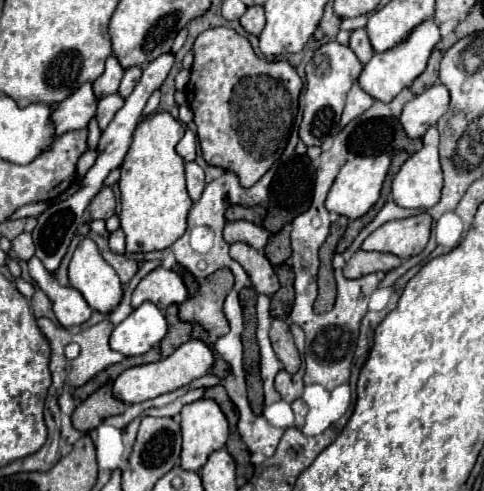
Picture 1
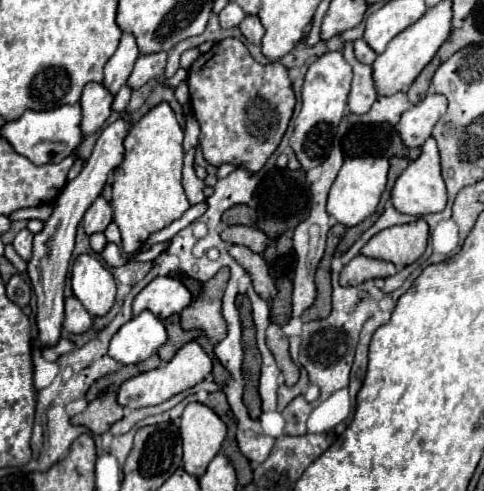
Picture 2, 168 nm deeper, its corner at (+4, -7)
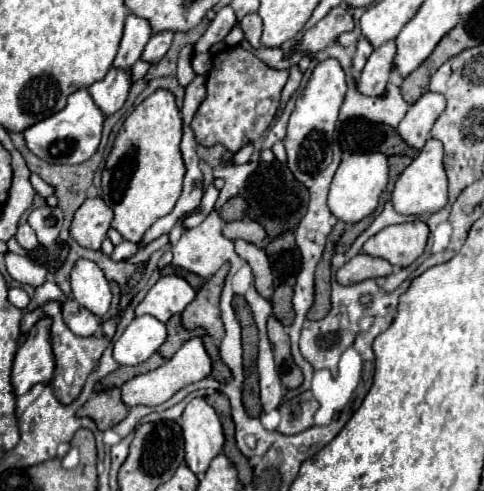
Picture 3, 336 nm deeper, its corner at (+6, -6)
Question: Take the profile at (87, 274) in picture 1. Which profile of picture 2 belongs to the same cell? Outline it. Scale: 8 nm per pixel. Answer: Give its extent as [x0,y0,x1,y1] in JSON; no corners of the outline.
[72,255,116,317]

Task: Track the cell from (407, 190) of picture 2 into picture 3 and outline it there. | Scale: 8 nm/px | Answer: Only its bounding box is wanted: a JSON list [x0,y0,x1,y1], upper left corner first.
[392,140,448,214]

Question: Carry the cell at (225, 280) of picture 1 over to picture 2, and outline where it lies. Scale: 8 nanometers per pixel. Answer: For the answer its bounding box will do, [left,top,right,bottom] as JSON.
[182,267,228,345]

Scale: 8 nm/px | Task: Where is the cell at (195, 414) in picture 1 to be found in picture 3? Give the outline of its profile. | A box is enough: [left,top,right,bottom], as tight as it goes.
[182,398,224,474]

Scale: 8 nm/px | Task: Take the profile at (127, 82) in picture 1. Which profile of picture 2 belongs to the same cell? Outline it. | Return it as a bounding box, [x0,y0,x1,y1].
[126,53,166,91]

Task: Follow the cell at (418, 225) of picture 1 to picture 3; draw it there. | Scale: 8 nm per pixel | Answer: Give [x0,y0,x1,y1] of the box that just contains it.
[364,220,428,266]

